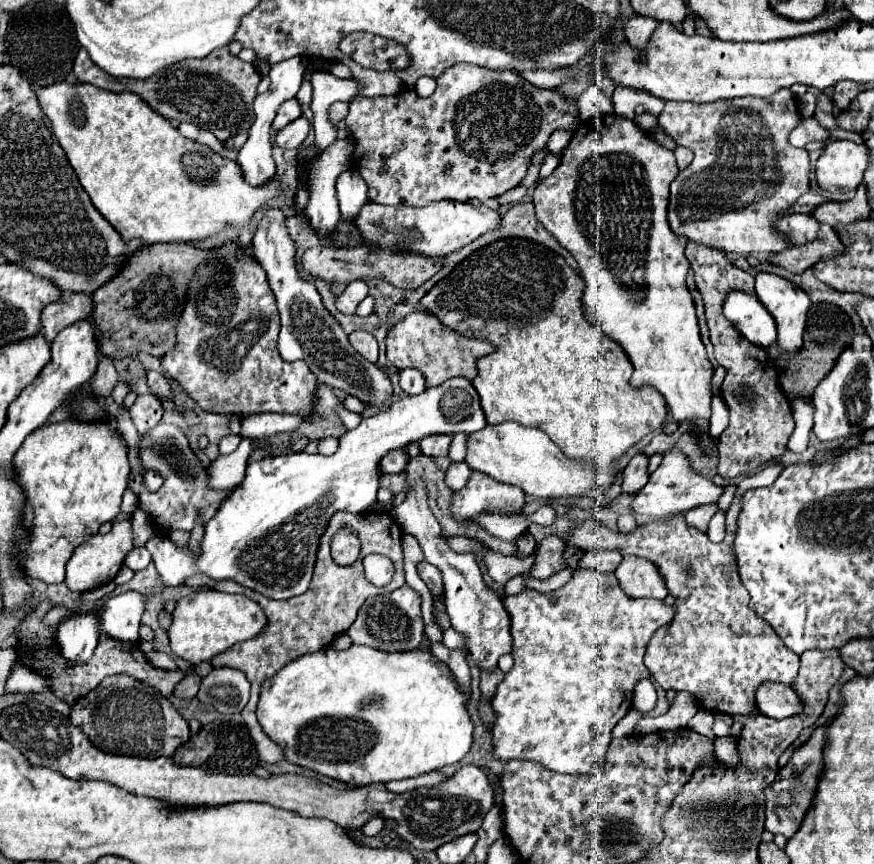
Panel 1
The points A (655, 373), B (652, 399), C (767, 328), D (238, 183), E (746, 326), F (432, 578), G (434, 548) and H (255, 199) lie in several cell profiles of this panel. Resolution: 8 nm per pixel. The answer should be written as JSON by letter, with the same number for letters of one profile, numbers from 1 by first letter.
{"A":1,"B":2,"C":3,"D":4,"E":3,"F":5,"G":6,"H":4}

